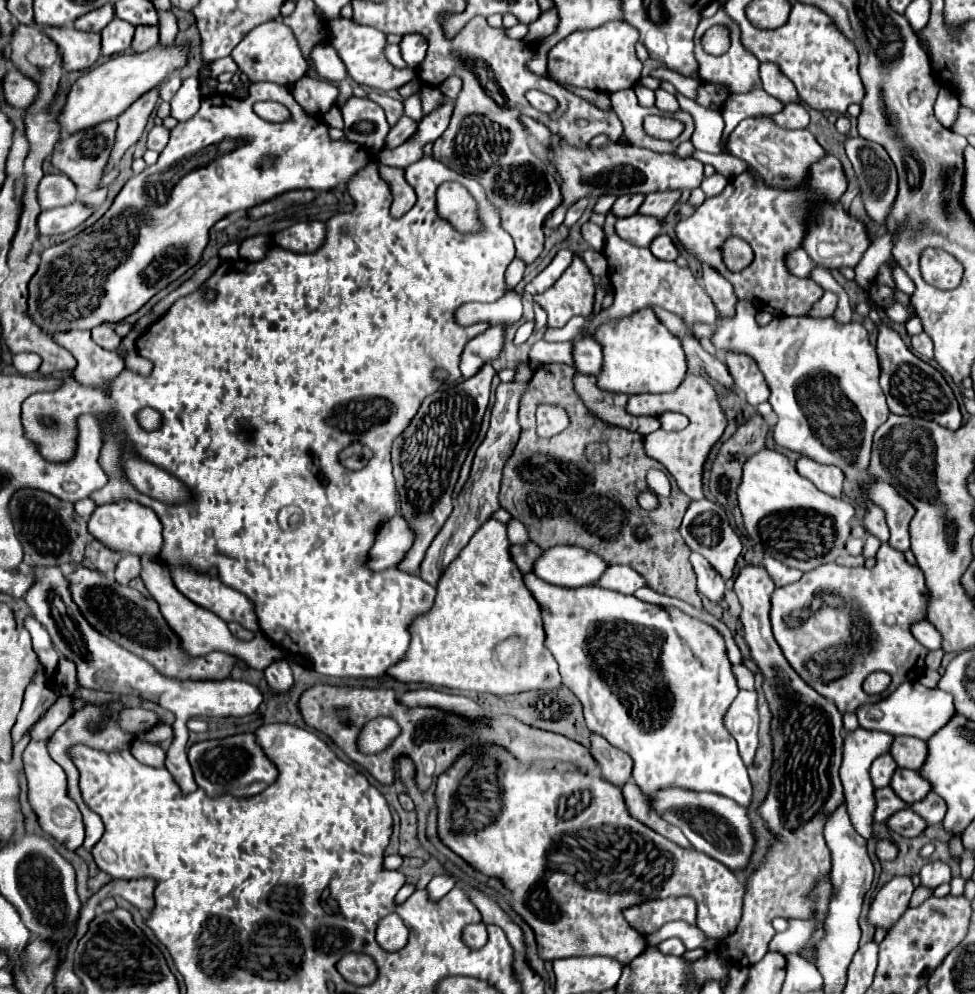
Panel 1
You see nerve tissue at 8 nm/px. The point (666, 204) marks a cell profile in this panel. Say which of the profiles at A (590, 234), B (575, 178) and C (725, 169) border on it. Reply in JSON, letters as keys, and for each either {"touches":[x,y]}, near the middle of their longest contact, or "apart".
{"A":"apart","B":{"touches":[662,191]},"C":"apart"}

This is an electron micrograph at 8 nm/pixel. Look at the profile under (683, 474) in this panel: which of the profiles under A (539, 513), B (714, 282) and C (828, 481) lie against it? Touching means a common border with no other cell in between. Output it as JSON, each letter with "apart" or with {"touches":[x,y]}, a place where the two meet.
{"A":{"touches":[649,454]},"B":"apart","C":"apart"}

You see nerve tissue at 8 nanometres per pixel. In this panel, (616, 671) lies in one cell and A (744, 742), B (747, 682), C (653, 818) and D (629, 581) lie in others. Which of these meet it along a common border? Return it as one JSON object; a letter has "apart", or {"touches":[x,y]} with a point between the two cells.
{"A":{"touches":[731,733]},"B":{"touches":[734,677]},"C":{"touches":[639,787]},"D":{"touches":[613,590]}}

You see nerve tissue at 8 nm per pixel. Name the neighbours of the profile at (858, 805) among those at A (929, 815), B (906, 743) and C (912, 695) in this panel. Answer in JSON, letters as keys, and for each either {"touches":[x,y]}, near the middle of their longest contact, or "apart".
{"A":"apart","B":{"touches":[891,744]},"C":{"touches":[878,730]}}

